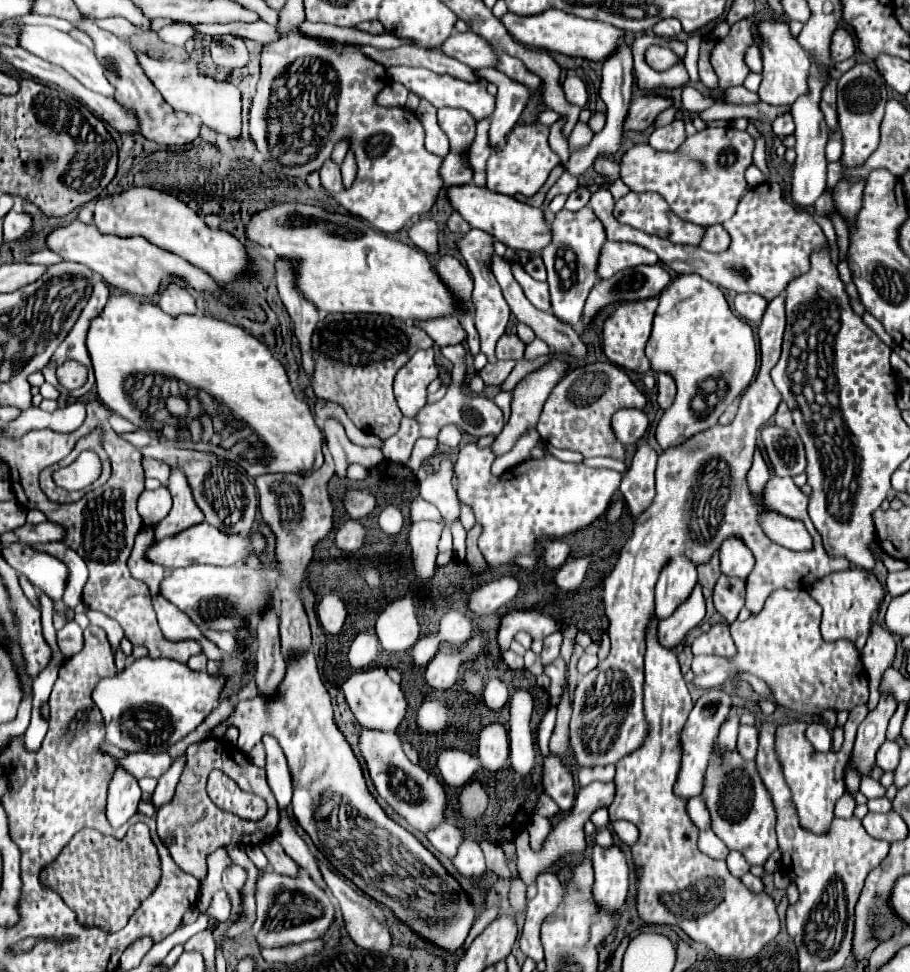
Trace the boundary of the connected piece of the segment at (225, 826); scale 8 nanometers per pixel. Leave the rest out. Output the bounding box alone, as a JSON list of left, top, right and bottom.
[157,738,279,880]

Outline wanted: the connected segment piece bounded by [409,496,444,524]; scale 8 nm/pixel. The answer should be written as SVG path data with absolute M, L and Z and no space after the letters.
M415 496L411 500L411 516L409 516L409 522L421 522L421 520L433 520L444 524L444 520L439 511L433 510L433 506L425 504L421 500L421 496Z

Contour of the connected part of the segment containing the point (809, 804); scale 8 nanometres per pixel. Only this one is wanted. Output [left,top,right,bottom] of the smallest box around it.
[775,720,853,834]

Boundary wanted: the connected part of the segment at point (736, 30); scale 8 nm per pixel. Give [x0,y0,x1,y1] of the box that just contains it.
[711,20,755,90]

